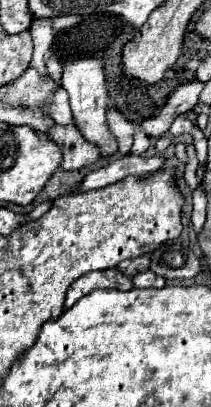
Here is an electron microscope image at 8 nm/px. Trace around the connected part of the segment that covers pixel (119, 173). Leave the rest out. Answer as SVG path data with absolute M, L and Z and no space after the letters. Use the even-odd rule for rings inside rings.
M126 155L126 157L120 157L112 163L108 163L106 167L102 169L96 169L96 171L90 171L82 181L80 185L74 189L76 193L78 191L92 191L92 189L100 189L100 187L106 187L106 185L112 185L112 183L118 183L122 181L124 177L128 175L148 175L152 171L158 171L160 167L164 165L164 159L162 157L138 157L138 155Z

